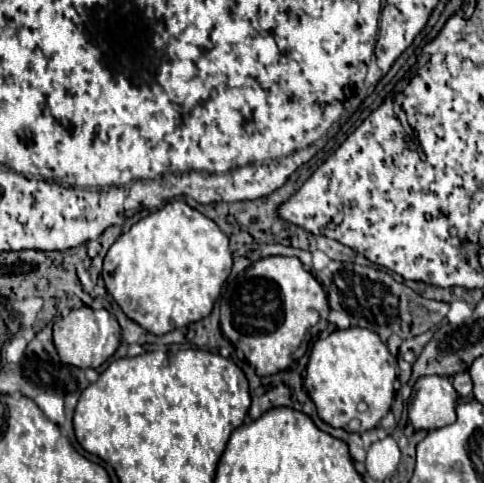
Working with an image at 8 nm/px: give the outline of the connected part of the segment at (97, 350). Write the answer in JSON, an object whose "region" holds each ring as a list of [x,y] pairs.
{"region":[[[83,305],[79,309],[73,309],[67,317],[59,319],[53,325],[53,343],[57,347],[61,361],[75,365],[79,369],[101,367],[117,351],[119,341],[121,341],[121,327],[119,327],[117,319],[105,309],[95,311],[87,305]]]}

